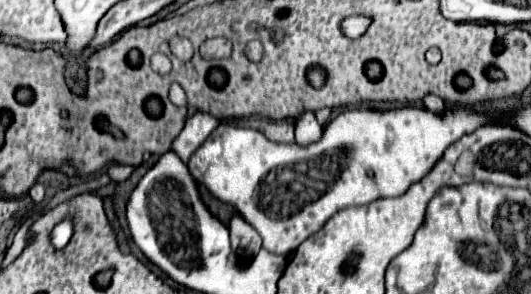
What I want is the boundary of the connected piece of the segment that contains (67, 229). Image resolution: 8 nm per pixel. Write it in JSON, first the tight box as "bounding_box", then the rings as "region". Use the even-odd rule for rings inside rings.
{"bounding_box":[50,216,74,248],"region":[[[66,216],[66,218],[64,218],[62,222],[58,222],[58,224],[54,226],[54,230],[50,232],[50,242],[52,242],[54,248],[64,248],[64,246],[70,242],[72,234],[74,234],[74,224],[70,222],[70,216]]]}

